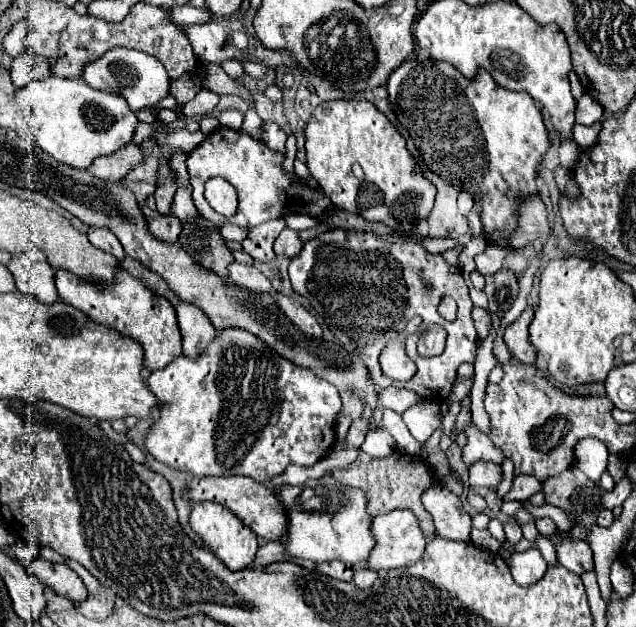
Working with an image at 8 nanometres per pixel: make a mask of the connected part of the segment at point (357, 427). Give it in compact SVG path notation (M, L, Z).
M364 406L362 418L358 418L358 420L354 420L354 422L350 424L350 430L348 430L346 438L344 438L344 440L338 440L336 446L334 446L334 450L360 448L360 444L364 442L366 432L368 432L368 418L370 418L370 416L372 416L372 408L370 408L370 406Z

